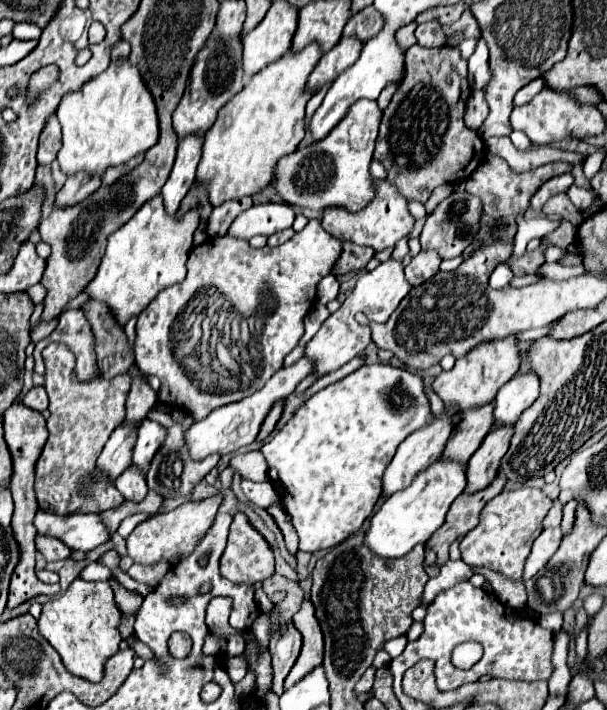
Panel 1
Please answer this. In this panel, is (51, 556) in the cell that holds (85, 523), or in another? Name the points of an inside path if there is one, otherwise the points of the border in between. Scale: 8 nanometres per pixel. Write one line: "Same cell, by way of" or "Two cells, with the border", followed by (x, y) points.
Two cells, with the border (37, 533), (46, 533), (48, 536), (58, 537), (62, 542), (64, 542), (64, 544), (66, 544), (66, 546), (68, 546), (68, 548), (71, 549)

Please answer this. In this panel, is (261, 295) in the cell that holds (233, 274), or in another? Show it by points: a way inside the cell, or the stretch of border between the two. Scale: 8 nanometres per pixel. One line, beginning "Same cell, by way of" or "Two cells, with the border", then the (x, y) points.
Same cell, by way of (246, 285)

